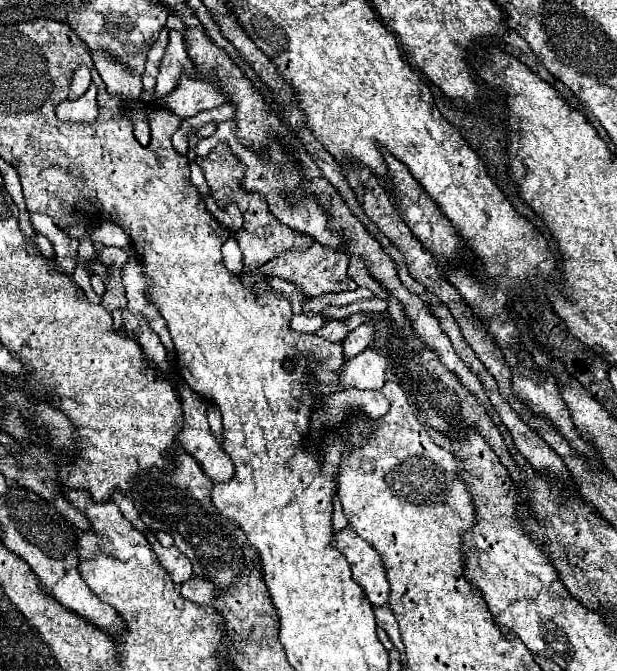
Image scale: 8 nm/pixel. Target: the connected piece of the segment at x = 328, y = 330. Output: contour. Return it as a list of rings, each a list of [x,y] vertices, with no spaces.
[[[331,320],[329,324],[321,326],[321,330],[317,330],[315,334],[329,340],[329,342],[341,342],[347,336],[347,326],[343,320]]]

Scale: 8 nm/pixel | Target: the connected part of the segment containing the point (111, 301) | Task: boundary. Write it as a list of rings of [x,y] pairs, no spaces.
[[[111,266],[111,278],[107,284],[107,292],[101,298],[101,306],[107,312],[113,310],[123,310],[127,306],[127,298],[125,298],[125,288],[121,282],[121,269],[116,266]]]

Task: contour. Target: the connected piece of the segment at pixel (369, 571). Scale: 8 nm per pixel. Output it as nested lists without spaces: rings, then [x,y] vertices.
[[[351,526],[335,532],[331,544],[347,558],[353,580],[363,588],[369,602],[373,606],[385,606],[389,602],[389,582],[385,578],[381,558],[377,556],[373,546],[367,546],[363,540],[359,540],[357,532],[353,532]]]

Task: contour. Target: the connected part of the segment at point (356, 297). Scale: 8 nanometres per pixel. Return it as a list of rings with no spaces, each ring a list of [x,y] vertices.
[[[357,288],[353,292],[329,292],[329,294],[321,294],[321,296],[305,296],[305,304],[303,304],[303,312],[309,314],[317,314],[327,306],[345,306],[351,302],[359,302],[359,300],[367,300],[373,298],[373,292],[367,288]]]

